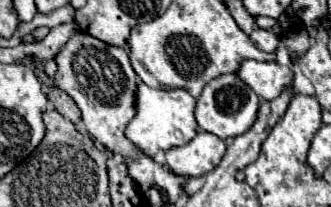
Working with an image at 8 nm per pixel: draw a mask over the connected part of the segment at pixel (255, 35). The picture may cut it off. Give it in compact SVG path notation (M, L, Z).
M254 26L252 34L250 34L250 40L264 52L274 52L276 46L278 46L278 36L272 30L262 30L258 26Z

